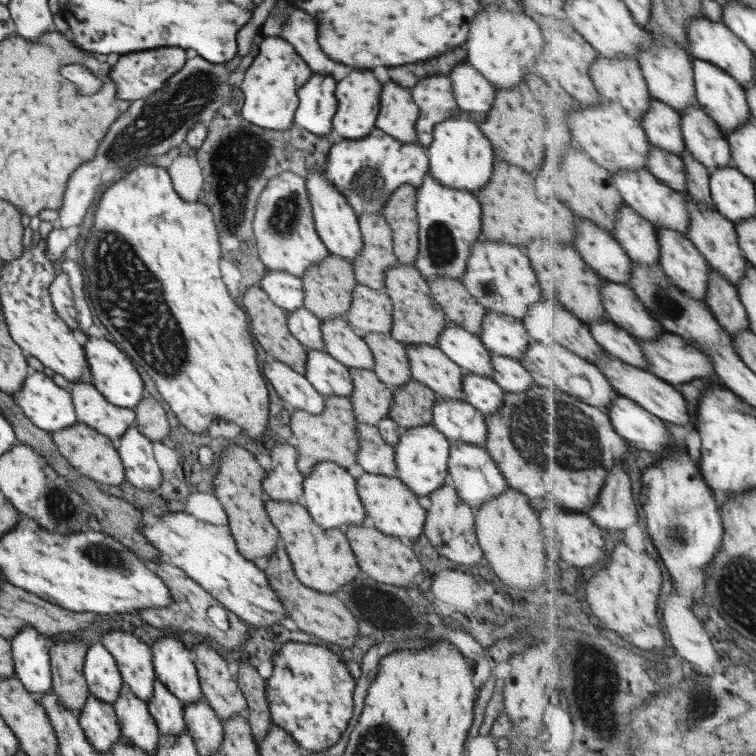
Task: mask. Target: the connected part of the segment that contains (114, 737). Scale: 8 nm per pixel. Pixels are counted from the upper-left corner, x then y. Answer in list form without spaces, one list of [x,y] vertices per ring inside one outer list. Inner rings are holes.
[[[89,694],[87,702],[81,706],[81,712],[76,716],[85,738],[95,750],[105,753],[119,740],[121,734],[117,717],[112,705],[107,702],[101,702]]]

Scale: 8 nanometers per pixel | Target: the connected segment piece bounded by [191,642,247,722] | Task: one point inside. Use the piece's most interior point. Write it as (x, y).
(219, 689)

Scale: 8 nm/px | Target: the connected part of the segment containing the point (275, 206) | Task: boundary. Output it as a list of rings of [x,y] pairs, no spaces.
[[[292,171],[279,172],[277,176],[269,178],[255,202],[255,212],[251,220],[256,251],[266,270],[287,272],[298,279],[301,279],[309,266],[319,264],[328,254],[314,229],[311,205],[303,180],[304,176]]]

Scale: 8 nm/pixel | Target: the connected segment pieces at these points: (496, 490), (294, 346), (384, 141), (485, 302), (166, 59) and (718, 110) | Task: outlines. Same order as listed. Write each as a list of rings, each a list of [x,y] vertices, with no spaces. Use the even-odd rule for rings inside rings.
[[[461,440],[449,441],[449,454],[446,460],[447,482],[455,490],[457,496],[470,508],[476,509],[489,502],[491,498],[499,496],[505,488],[508,488],[503,475],[499,472],[493,459],[487,454],[484,447],[461,442]]]
[[[249,286],[241,299],[245,313],[249,317],[249,332],[254,341],[265,351],[267,357],[286,364],[286,366],[303,375],[306,372],[307,350],[294,338],[287,329],[286,313],[275,306],[259,286]]]
[[[374,127],[367,137],[343,139],[328,149],[323,164],[325,180],[359,214],[380,214],[389,194],[401,185],[419,186],[428,172],[426,150],[419,144],[401,144]]]
[[[482,237],[469,246],[469,256],[460,281],[467,292],[486,310],[499,312],[517,321],[522,320],[531,304],[544,299],[544,293],[539,290],[537,277],[528,257],[505,242]]]
[[[171,48],[171,50],[143,50],[143,52],[131,52],[131,54],[123,54],[119,56],[117,61],[111,66],[109,78],[116,86],[116,97],[119,100],[139,100],[145,98],[149,94],[153,94],[155,90],[163,88],[165,80],[183,66],[185,62],[185,52],[179,48]]]
[[[696,58],[694,60],[694,77],[699,106],[721,126],[724,133],[729,135],[731,132],[735,132],[737,128],[754,121],[744,86],[741,86],[727,70],[715,66],[711,62]]]

